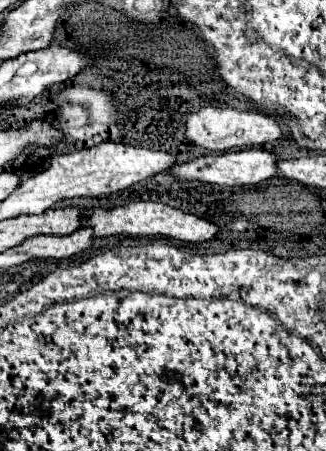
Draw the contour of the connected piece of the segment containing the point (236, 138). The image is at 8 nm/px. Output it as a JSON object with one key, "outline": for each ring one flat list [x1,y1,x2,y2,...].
{"outline":[[203,106,197,112,191,112,187,116,185,124,185,138,201,148,213,150,213,152,227,152,237,148,251,148,251,146,263,146,267,142,273,142,281,138,281,128,275,118,259,114,255,110,231,110,231,108,215,108,215,106]]}

